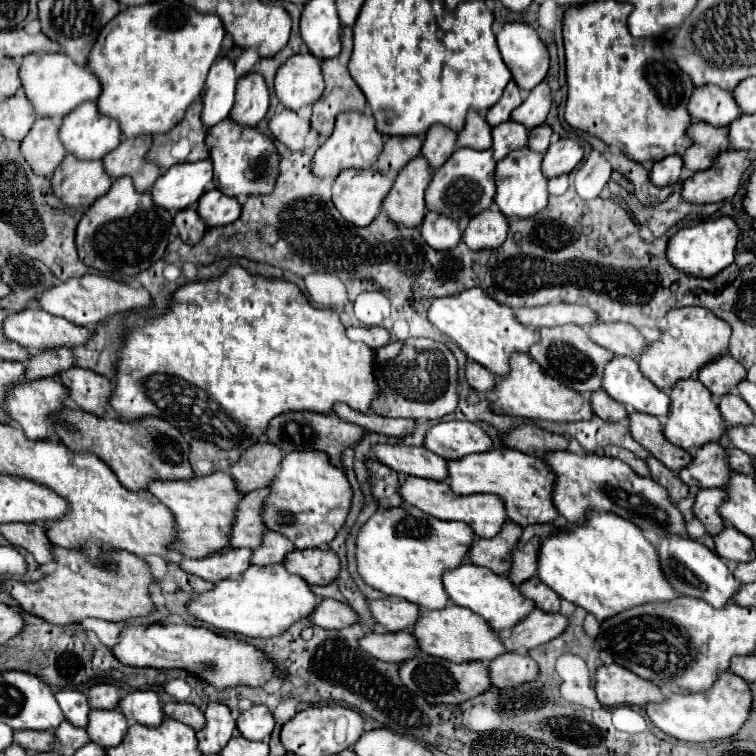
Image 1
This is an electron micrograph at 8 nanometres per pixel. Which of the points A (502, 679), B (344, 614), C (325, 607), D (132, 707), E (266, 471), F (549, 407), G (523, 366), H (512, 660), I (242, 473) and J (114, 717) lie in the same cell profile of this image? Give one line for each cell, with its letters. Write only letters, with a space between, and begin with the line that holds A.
A H
B C
D
E I
F G
J

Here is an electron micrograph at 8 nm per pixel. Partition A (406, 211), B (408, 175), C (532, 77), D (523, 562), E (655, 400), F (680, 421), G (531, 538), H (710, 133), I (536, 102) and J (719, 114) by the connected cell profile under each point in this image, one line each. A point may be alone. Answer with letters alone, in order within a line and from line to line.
A B
C
D G
E
F
H
I
J

